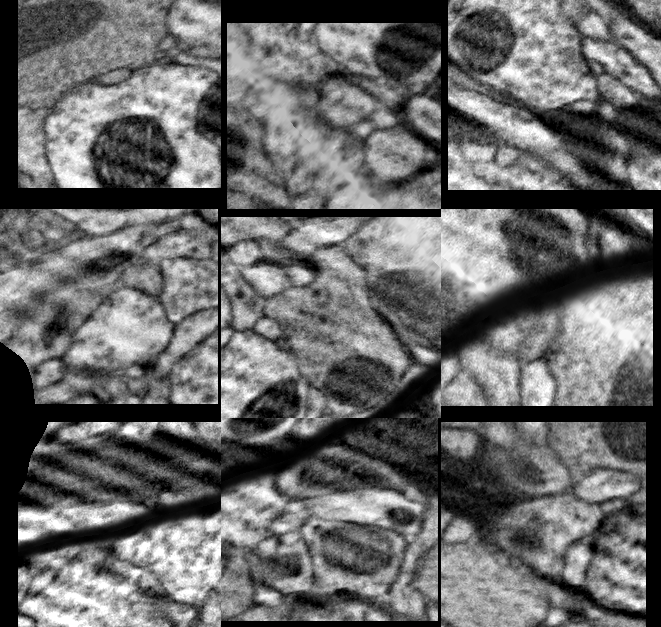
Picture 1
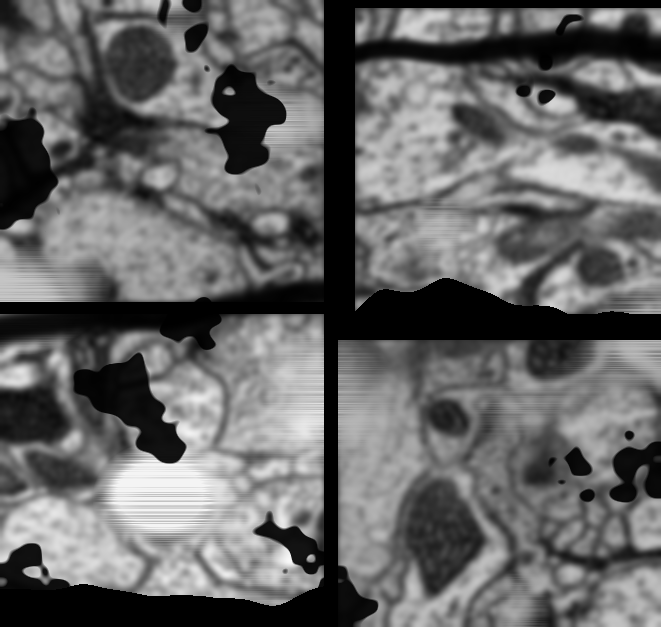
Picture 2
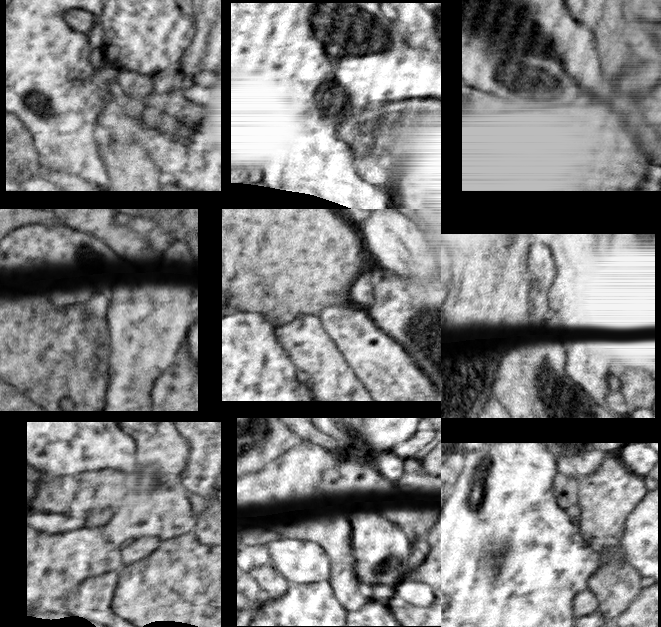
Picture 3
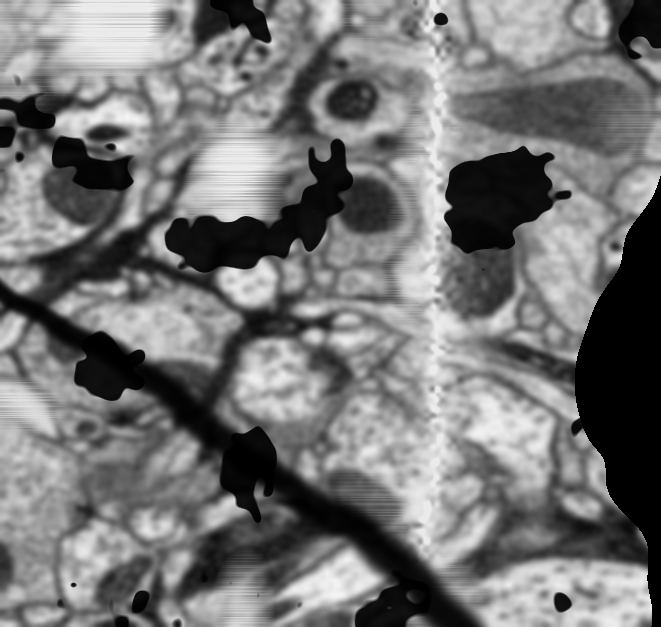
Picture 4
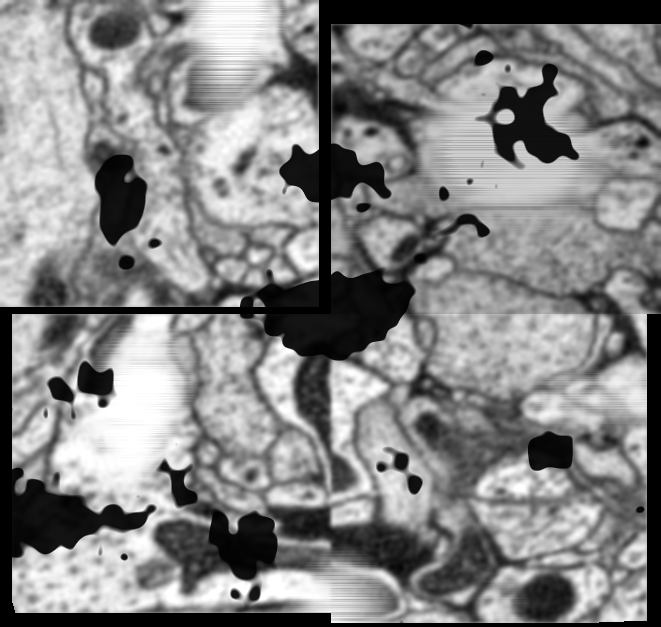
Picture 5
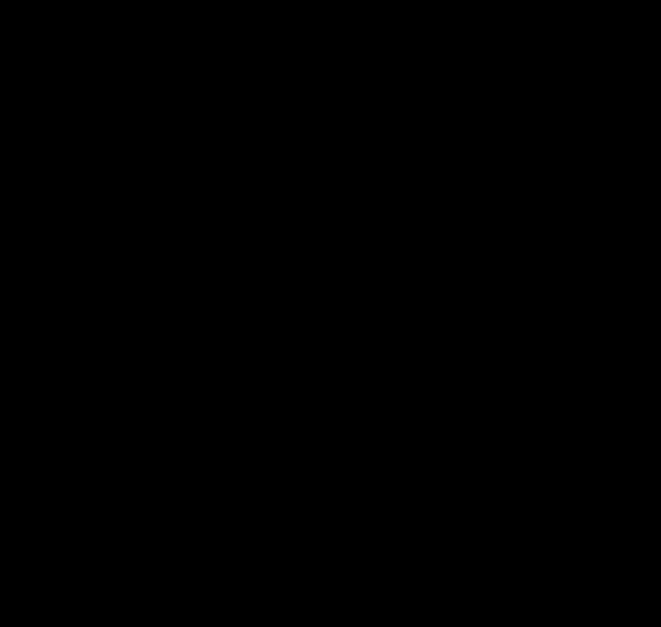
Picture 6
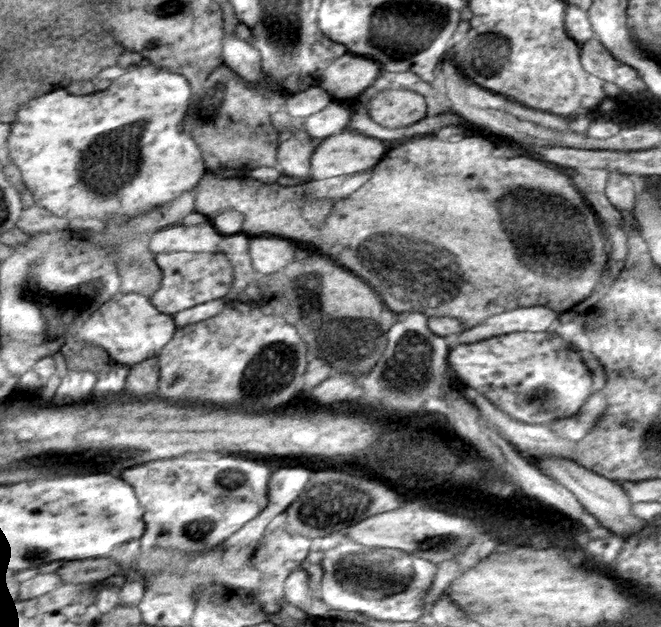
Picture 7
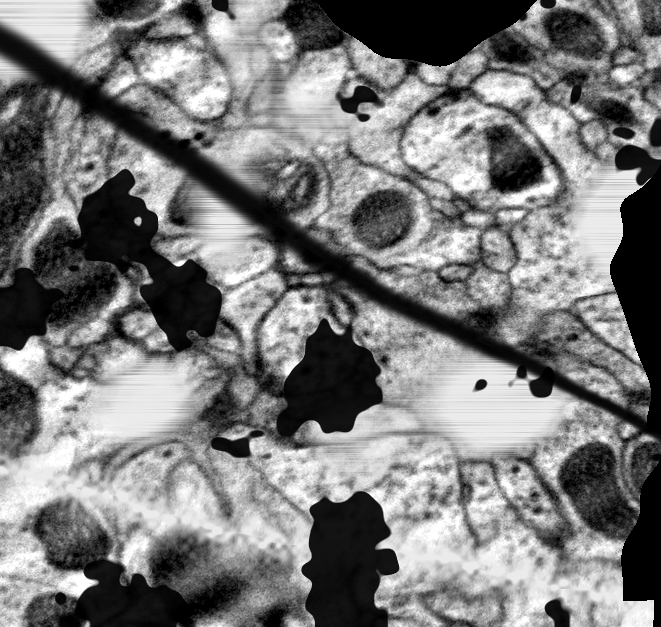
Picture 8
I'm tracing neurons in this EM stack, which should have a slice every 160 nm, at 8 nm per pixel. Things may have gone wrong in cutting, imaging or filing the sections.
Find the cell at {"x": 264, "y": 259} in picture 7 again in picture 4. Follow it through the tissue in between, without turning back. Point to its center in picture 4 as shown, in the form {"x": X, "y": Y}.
{"x": 344, "y": 342}

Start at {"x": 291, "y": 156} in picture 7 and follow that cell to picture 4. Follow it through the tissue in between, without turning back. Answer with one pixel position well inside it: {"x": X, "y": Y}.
{"x": 295, "y": 276}

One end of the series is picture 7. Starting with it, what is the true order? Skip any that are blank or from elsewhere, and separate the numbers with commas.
7, 1, 4, 2, 5, 3, 8

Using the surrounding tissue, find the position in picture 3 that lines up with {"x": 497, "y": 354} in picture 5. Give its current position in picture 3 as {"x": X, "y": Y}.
{"x": 249, "y": 268}

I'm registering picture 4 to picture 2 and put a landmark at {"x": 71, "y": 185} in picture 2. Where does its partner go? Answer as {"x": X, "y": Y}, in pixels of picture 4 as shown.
{"x": 168, "y": 297}

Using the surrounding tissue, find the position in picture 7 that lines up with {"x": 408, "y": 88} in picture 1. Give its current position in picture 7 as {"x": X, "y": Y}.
{"x": 409, "y": 61}

